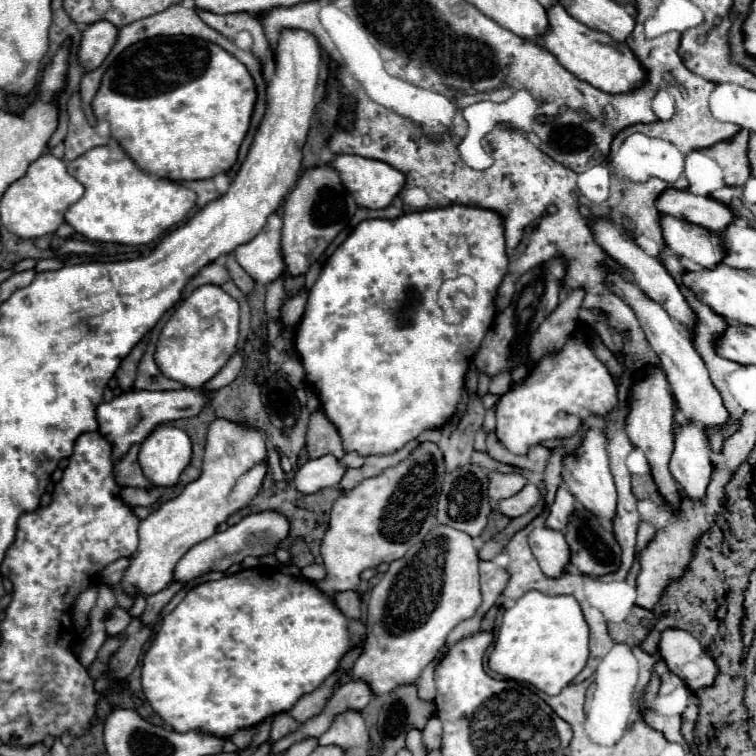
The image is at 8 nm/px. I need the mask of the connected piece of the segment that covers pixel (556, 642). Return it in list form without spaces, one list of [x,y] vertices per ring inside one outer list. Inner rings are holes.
[[[529,591],[505,611],[495,647],[489,655],[489,667],[507,679],[531,683],[547,695],[557,695],[583,671],[587,657],[589,627],[579,603],[571,595],[549,597]]]

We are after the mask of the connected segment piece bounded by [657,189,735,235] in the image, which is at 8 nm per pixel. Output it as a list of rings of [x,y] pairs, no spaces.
[[[679,189],[663,191],[657,199],[657,209],[665,215],[673,215],[675,219],[685,219],[719,235],[723,235],[735,219],[735,213],[727,205],[711,197],[697,197],[691,191],[679,191]]]

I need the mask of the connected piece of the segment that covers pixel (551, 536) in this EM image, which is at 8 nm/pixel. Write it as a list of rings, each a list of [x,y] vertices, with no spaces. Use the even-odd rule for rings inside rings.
[[[535,529],[529,535],[529,545],[533,555],[541,567],[541,571],[549,579],[559,579],[569,565],[569,545],[565,543],[565,535],[553,529]]]

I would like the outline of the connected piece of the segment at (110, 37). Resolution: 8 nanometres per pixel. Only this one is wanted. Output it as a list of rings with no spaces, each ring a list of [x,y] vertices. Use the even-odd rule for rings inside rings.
[[[105,21],[91,23],[83,31],[79,45],[79,63],[87,71],[99,67],[105,61],[105,57],[113,49],[113,43],[117,41],[117,31],[119,29],[113,27],[113,23],[105,23]]]

